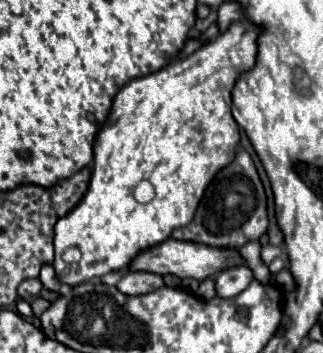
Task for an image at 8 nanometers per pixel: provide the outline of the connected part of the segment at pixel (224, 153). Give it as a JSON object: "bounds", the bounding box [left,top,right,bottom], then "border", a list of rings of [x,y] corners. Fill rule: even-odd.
{"bounds":[55,19,257,287],"border":[[[239,19],[231,27],[197,49],[185,59],[177,59],[167,67],[129,81],[113,99],[107,125],[99,129],[93,145],[93,171],[89,189],[83,199],[55,223],[55,277],[61,285],[75,287],[93,277],[103,277],[107,273],[125,271],[131,261],[145,249],[151,249],[171,237],[173,229],[185,227],[191,223],[195,209],[205,193],[205,187],[211,183],[215,173],[229,165],[235,157],[235,147],[239,143],[239,127],[231,115],[231,89],[241,71],[247,71],[255,65],[257,55],[257,33],[253,23]],[[139,181],[151,181],[155,187],[155,199],[149,203],[137,203],[133,189]],[[65,249],[77,249],[81,253],[79,261],[63,261]]]}

